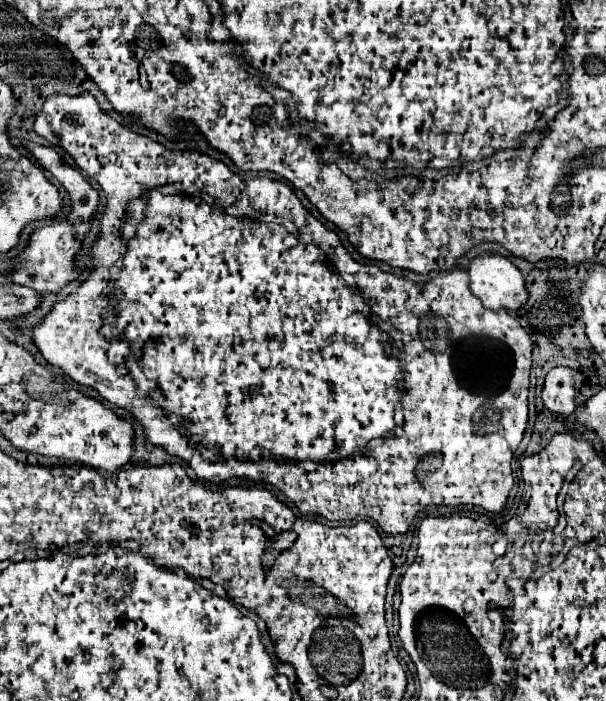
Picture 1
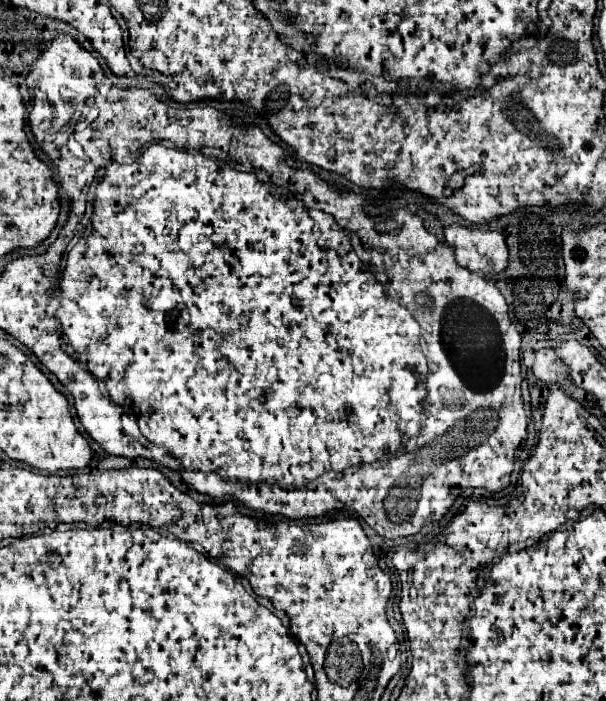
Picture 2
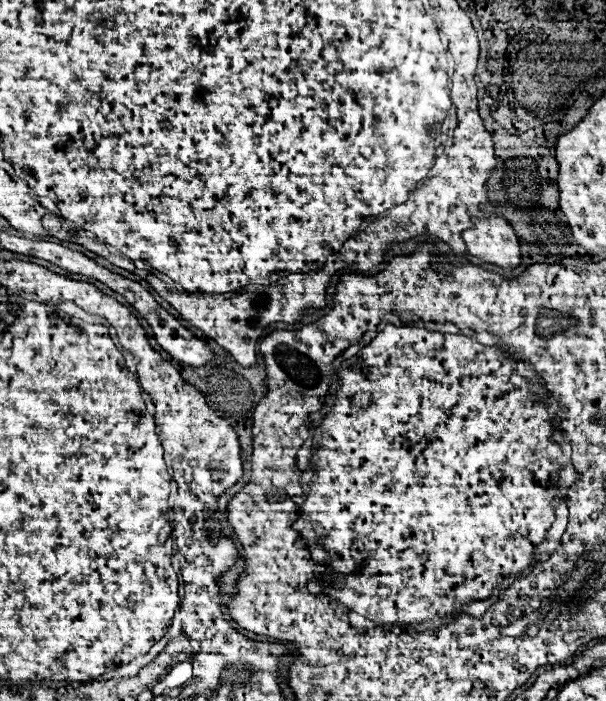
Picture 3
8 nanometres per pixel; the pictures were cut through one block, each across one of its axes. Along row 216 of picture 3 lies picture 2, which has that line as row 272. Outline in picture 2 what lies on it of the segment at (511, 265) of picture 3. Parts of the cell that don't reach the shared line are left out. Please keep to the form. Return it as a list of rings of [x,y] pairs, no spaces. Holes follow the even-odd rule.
[[[448,226],[446,242],[456,250],[456,262],[468,270],[500,274],[508,266],[508,246],[500,232]]]

